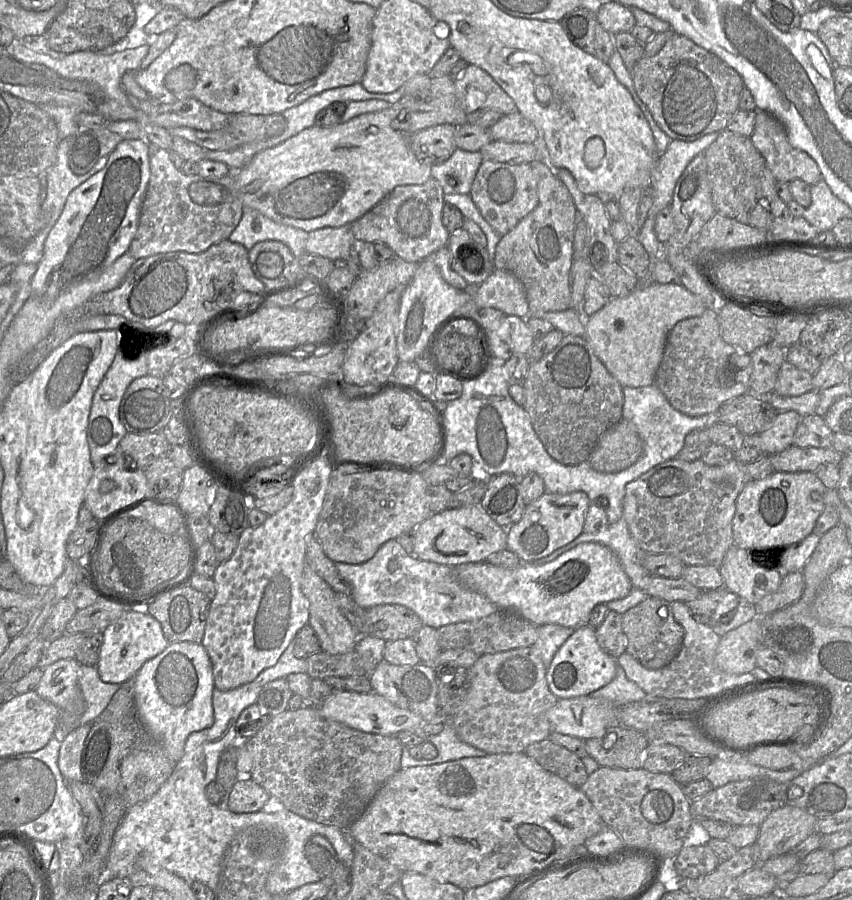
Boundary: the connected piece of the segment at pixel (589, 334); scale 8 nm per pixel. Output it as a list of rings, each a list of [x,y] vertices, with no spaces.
[[[654,282],[647,287],[637,287],[626,297],[613,297],[599,311],[585,317],[585,338],[595,355],[622,387],[644,387],[654,384],[661,362],[666,339],[671,329],[681,320],[698,317],[707,309],[702,299],[682,284]]]

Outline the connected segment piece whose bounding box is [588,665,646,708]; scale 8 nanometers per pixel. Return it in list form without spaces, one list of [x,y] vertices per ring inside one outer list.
[[[618,665],[615,678],[588,696],[606,700],[619,708],[631,702],[644,700],[646,693],[635,682],[629,680],[625,671]]]

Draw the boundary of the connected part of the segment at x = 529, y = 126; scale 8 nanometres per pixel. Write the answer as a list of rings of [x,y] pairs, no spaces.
[[[519,111],[502,116],[489,132],[494,141],[513,143],[533,143],[540,137],[534,124]]]

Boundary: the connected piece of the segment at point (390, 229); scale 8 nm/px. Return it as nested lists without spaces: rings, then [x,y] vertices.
[[[430,177],[421,185],[401,185],[394,188],[371,210],[350,223],[357,241],[387,244],[397,257],[411,263],[420,263],[433,252],[448,245],[449,231],[442,223],[444,192],[439,182]]]

